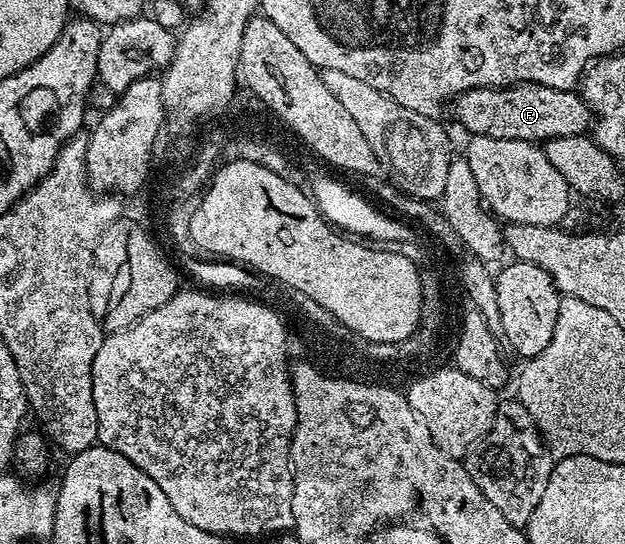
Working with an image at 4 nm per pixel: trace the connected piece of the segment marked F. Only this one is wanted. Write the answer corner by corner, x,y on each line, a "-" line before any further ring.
520,82
517,86
485,86
465,90
453,99
454,114
467,130
467,135
492,136
504,140
524,140
544,144
556,136
586,134
592,126
592,115
581,93
557,90
535,82

